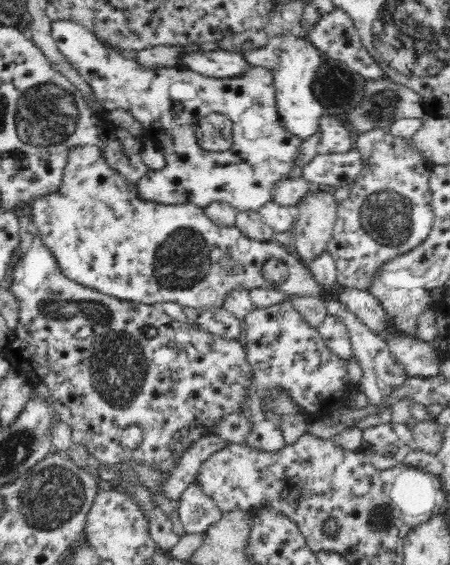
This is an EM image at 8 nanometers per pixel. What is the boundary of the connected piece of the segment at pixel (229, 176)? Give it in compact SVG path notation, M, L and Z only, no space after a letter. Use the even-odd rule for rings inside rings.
M59 20L51 23L51 36L57 43L60 53L70 62L70 66L81 75L92 89L102 112L124 110L130 112L142 124L144 138L153 141L156 149L164 154L166 163L162 169L149 170L136 183L140 198L163 204L191 203L201 208L214 201L229 203L237 210L259 210L271 199L276 182L288 179L294 161L299 156L304 139L288 133L281 123L277 108L272 72L266 68L249 69L246 77L240 79L212 79L200 75L186 67L147 68L135 58L122 56L99 40L90 30L74 21ZM209 113L223 113L233 123L233 144L228 151L206 151L200 147L195 134L196 124Z

